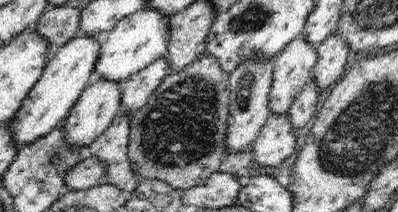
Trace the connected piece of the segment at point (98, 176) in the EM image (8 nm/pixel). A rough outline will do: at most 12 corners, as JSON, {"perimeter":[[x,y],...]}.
{"perimeter":[[89,155],[66,173],[66,186],[88,189],[106,182],[108,164]]}

